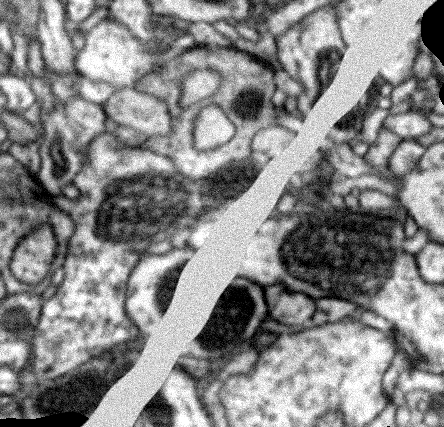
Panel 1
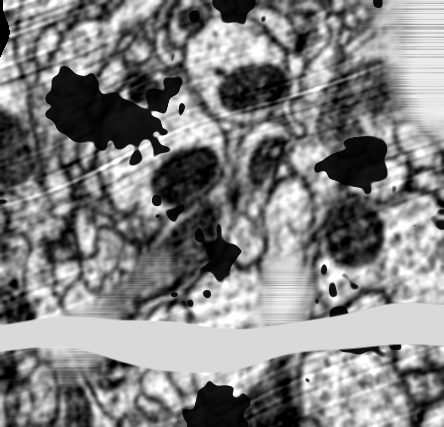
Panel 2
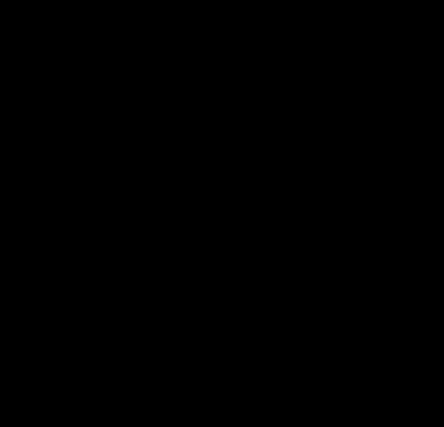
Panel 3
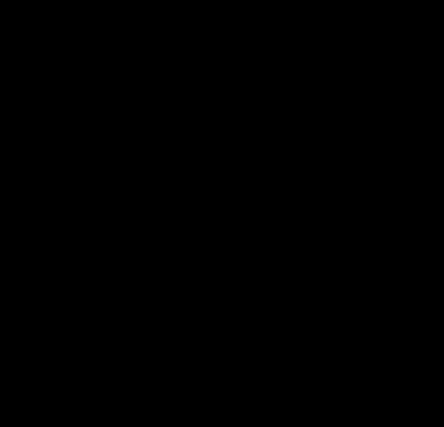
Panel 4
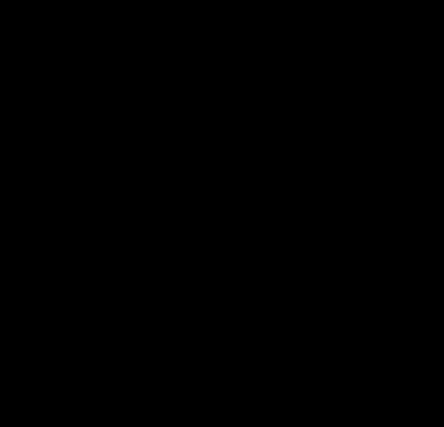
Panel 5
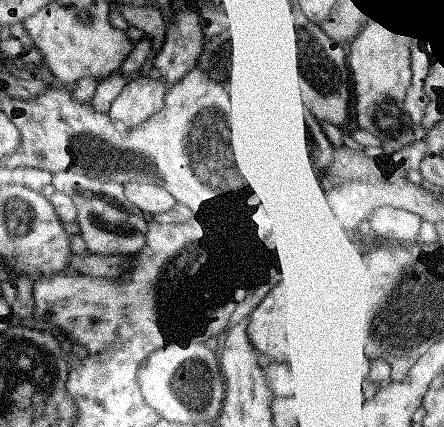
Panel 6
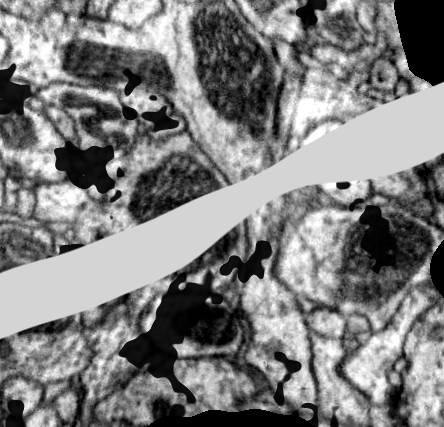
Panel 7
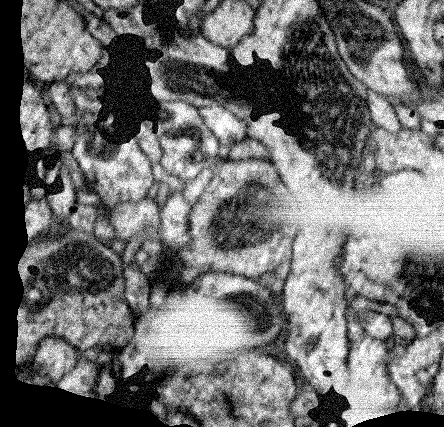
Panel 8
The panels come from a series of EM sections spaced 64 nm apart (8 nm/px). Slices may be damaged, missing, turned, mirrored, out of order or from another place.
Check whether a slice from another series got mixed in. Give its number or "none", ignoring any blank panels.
2

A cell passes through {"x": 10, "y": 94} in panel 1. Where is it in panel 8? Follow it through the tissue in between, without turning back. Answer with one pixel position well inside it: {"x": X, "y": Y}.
{"x": 147, "y": 140}

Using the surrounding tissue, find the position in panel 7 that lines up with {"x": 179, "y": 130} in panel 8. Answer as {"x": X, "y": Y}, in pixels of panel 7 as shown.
{"x": 99, "y": 114}

